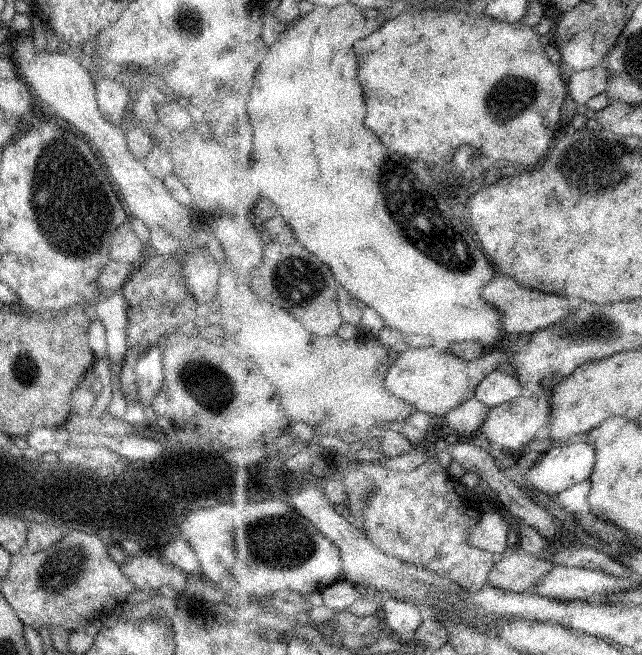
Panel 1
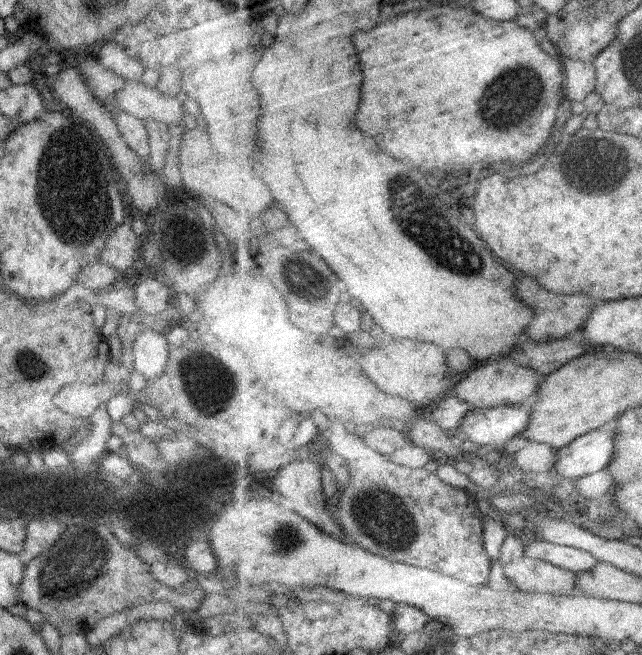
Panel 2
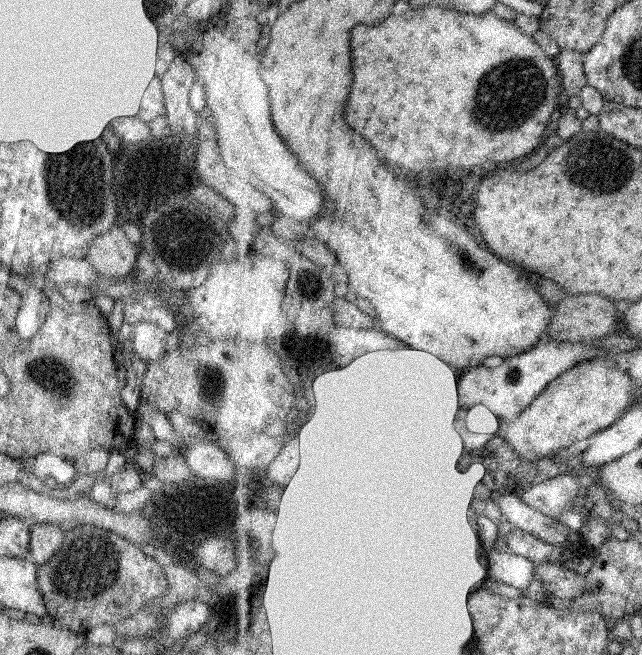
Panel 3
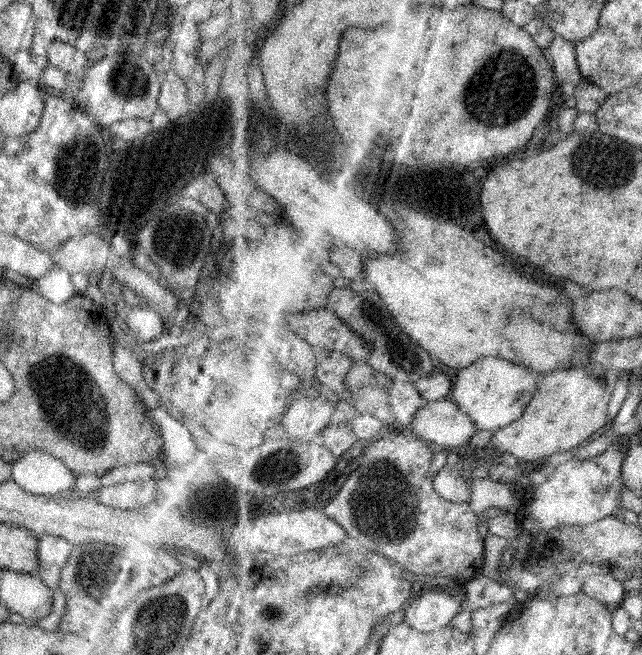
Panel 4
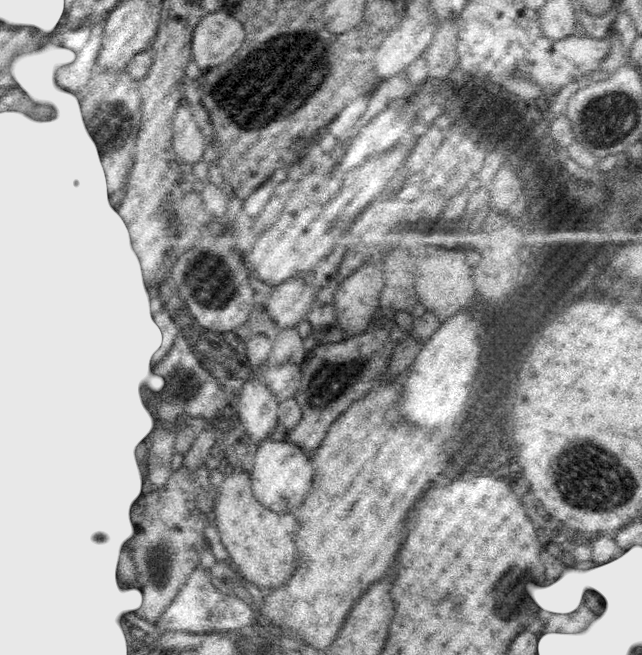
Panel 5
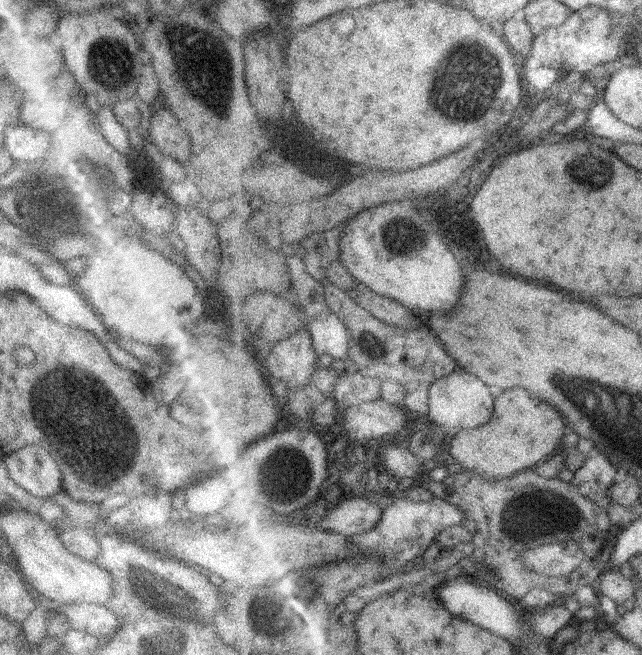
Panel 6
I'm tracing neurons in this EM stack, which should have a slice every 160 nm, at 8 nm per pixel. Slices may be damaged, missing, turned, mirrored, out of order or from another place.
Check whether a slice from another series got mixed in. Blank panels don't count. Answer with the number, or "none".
none

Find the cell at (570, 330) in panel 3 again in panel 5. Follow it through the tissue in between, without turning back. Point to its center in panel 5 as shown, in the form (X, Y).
(363, 632)

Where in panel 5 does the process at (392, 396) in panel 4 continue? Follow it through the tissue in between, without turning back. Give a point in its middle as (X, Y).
(284, 382)

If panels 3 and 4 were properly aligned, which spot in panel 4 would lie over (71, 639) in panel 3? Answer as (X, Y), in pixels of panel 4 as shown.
(71, 645)

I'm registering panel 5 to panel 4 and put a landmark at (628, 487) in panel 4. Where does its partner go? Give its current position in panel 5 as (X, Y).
(196, 626)

